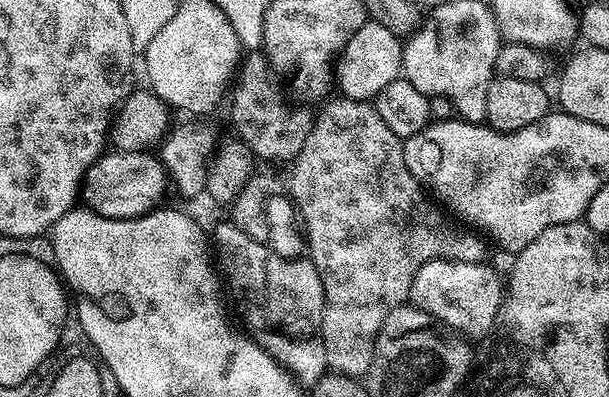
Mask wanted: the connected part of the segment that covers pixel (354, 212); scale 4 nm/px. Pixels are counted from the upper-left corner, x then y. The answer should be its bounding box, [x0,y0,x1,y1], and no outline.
[288,95,487,379]

